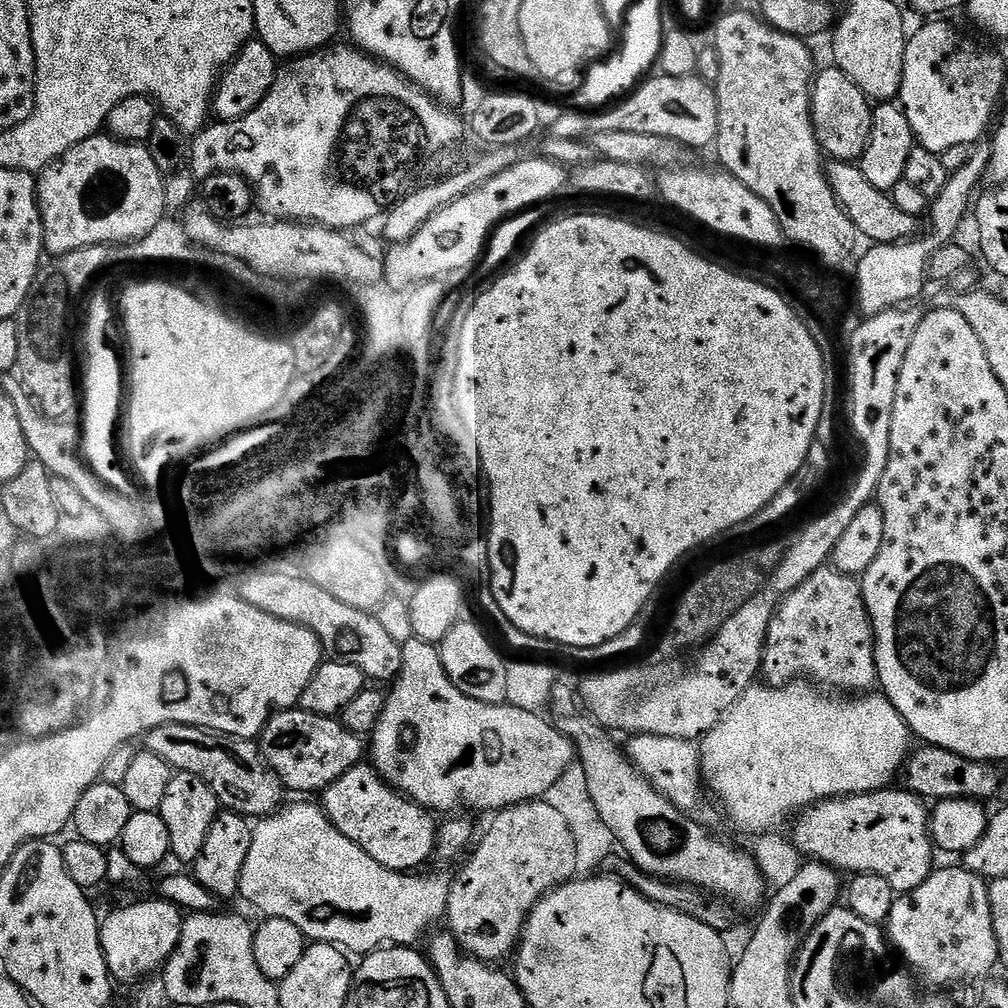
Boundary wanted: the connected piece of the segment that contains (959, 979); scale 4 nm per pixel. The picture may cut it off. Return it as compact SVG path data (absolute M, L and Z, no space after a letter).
M963 866L957 868L940 868L937 867L931 876L926 878L926 882L922 882L922 886L918 886L912 892L906 892L897 895L894 906L890 910L886 921L886 936L890 941L891 947L896 948L904 955L904 960L909 964L907 967L913 973L920 972L920 976L928 984L968 984L971 980L976 980L979 976L984 976L992 967L997 967L1000 955L998 954L998 942L994 934L994 922L990 914L990 898L988 897L989 881L978 873L972 873L970 869Z

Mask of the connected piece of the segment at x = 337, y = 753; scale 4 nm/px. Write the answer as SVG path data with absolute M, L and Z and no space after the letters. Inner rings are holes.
M299 706L273 711L258 737L258 747L264 761L289 793L323 793L366 756L365 741L346 730L339 718L310 714Z

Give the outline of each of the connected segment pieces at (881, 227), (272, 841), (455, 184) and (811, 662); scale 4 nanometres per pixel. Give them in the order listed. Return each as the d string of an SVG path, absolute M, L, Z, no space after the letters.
M832 160L827 165L828 181L838 198L838 202L846 210L850 222L854 222L857 233L864 236L873 245L898 244L901 240L910 240L917 235L917 217L905 214L894 206L891 195L877 190L870 182L866 182L866 174L852 162L847 160Z
M319 803L292 804L289 808L287 806L281 807L273 812L272 815L255 821L252 830L252 841L250 842L250 854L246 854L246 862L242 866L242 874L240 875L239 895L241 897L244 896L246 903L253 904L261 912L261 917L282 918L286 922L294 922L294 926L298 926L298 930L302 930L302 934L309 941L321 944L334 944L337 948L347 950L349 953L360 952L359 954L367 954L377 951L381 946L415 945L417 943L415 940L422 939L421 941L423 941L433 931L431 928L439 920L441 923L447 917L448 899L450 898L450 890L452 889L452 881L454 879L453 873L451 871L449 873L427 872L425 871L423 874L405 874L395 872L378 862L374 862L374 858L370 858L370 854L366 854L366 850L362 850L362 846L350 842L350 838L346 838L330 823L328 815L325 814L323 807Z
M518 144L489 147L487 150L484 150L484 153L477 160L470 161L465 168L458 169L453 176L448 176L445 180L438 181L437 184L426 185L427 183L425 183L423 186L413 188L408 195L403 196L391 208L383 221L383 224L385 223L384 232L389 236L389 241L392 244L406 242L439 208L445 208L450 202L470 194L470 190L490 182L490 178L496 178L498 174L502 174L502 170L510 170L510 166L514 166L521 160L522 152L520 151L522 151L522 148Z
M825 566L810 574L802 586L781 599L776 617L770 622L766 634L762 676L772 686L791 684L797 678L807 678L817 685L841 688L844 694L864 694L877 687L876 639L857 577L847 576L837 568Z

